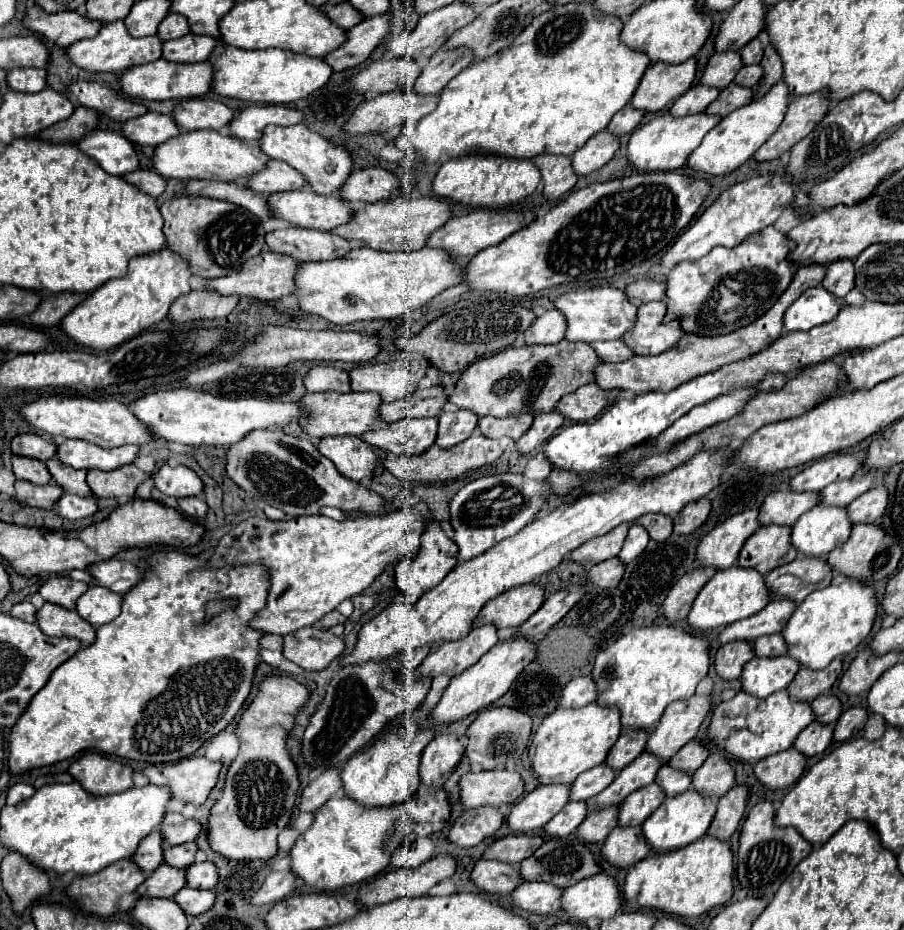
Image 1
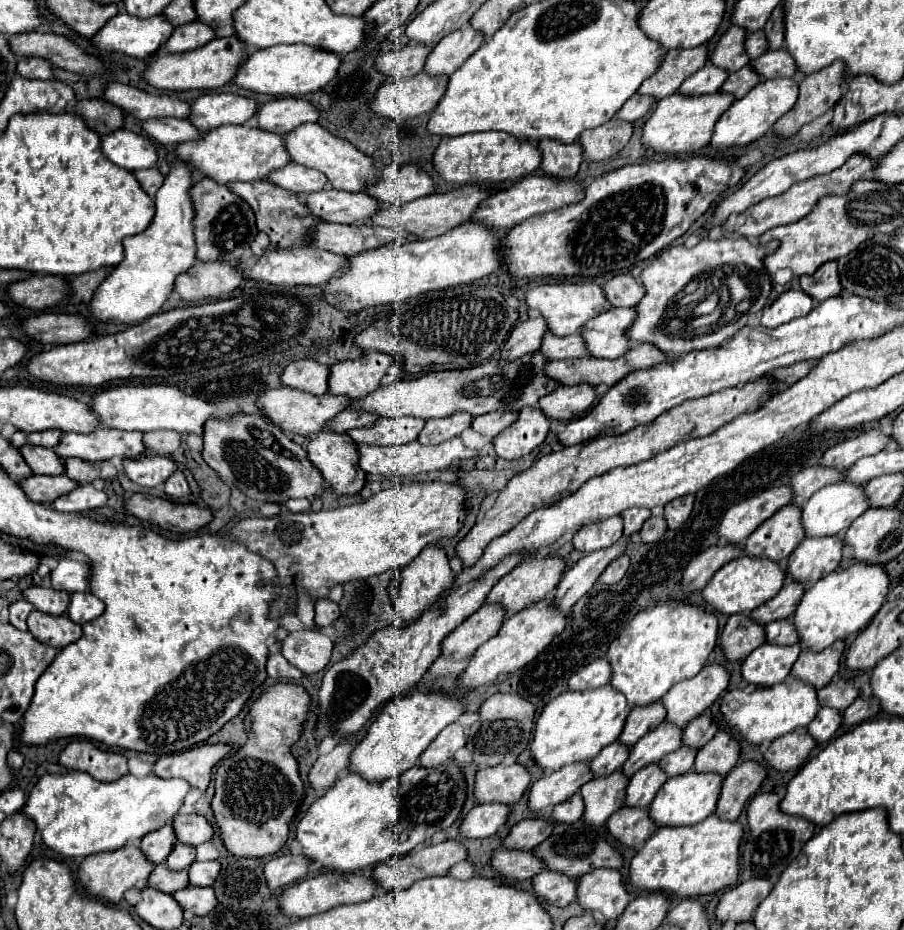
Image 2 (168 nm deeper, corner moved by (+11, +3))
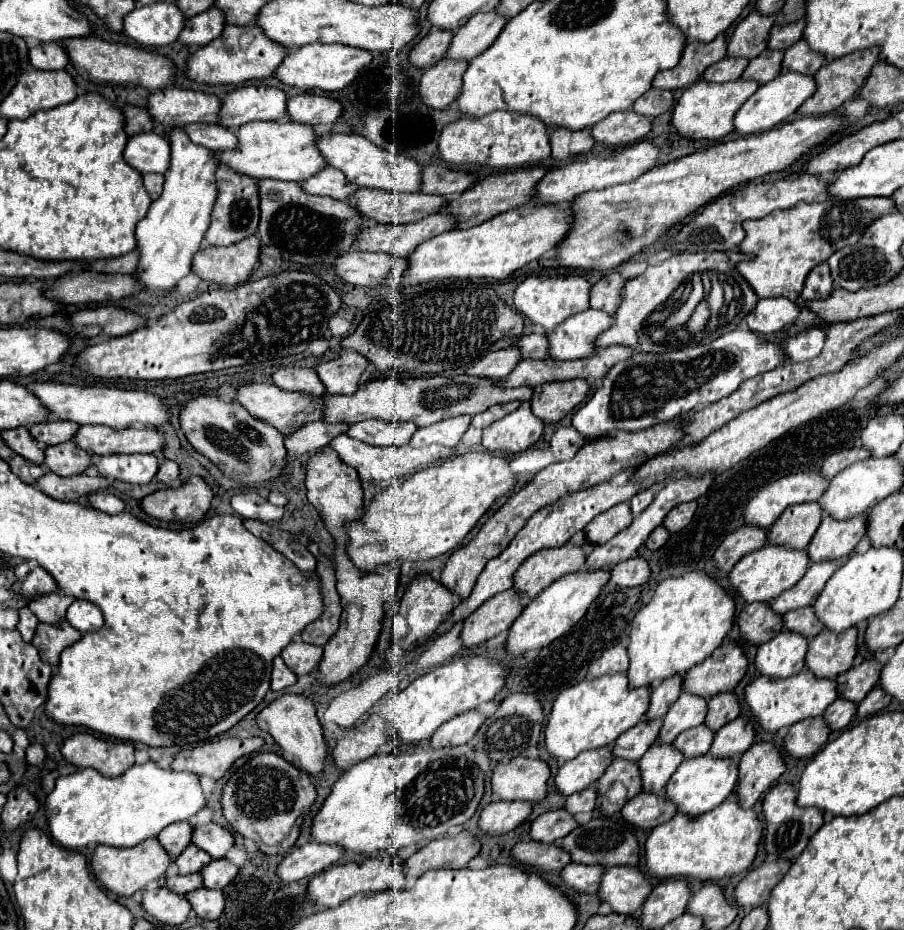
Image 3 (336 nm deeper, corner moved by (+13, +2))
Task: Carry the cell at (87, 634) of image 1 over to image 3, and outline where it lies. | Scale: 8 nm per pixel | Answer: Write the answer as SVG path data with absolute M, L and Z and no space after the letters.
M62 620L60 624L40 622L36 626L36 636L32 638L32 644L38 648L42 660L46 660L48 664L52 664L52 668L56 668L60 652L80 638L82 638L82 632L72 628L66 620Z

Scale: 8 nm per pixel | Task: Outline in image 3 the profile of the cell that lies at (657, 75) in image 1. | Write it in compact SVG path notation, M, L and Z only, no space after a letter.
M720 34L718 38L714 38L708 44L688 42L682 50L678 66L672 70L658 72L652 82L652 88L678 90L678 88L694 84L710 64L716 64L718 60L722 60L726 56L726 44L728 42L726 42L724 34Z

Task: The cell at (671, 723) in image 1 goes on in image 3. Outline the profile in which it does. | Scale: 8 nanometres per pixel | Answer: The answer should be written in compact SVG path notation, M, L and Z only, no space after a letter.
M730 642L728 646L716 648L702 664L690 668L684 674L682 690L708 700L720 692L734 690L746 674L746 668L748 660L742 646L738 642Z

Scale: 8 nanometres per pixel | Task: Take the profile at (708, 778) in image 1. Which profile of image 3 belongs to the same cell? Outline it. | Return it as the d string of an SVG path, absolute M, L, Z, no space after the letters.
M736 718L716 732L710 754L714 758L734 758L746 752L752 742L754 742L752 722L744 718Z

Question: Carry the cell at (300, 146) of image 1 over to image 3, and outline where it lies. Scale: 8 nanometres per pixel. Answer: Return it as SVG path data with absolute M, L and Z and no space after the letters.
M324 132L316 136L316 148L326 160L328 166L344 172L346 180L364 188L380 188L388 192L416 192L420 190L420 170L412 158L404 154L390 154L378 146L374 146L368 138L358 134L334 134Z

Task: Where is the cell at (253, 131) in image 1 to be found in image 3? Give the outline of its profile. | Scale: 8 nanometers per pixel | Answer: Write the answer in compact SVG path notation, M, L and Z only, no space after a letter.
M298 94L288 100L286 112L292 122L320 126L336 122L342 112L342 106L336 100L330 100L320 94Z

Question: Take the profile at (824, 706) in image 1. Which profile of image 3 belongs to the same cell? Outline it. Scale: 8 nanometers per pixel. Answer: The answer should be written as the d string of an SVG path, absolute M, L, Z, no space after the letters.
M866 660L860 666L850 668L848 672L836 676L838 696L858 704L878 682L880 670L882 670L882 666L876 660Z

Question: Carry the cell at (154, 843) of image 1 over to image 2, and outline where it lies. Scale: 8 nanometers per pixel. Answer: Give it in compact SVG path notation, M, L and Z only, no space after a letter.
M172 825L162 827L162 831L152 831L140 843L142 851L146 853L146 857L152 863L156 863L156 865L160 865L162 861L166 861L166 857L174 849L174 845L176 845L176 833L174 833L174 827Z

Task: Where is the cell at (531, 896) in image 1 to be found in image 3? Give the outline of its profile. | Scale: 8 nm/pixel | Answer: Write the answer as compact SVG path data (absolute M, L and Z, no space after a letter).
M568 864L560 870L560 880L566 888L584 894L596 894L600 876L604 868L600 866L584 866L584 864Z

